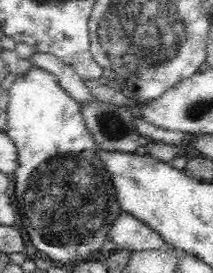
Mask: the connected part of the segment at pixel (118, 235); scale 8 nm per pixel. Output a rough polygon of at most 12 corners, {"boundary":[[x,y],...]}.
{"boundary":[[124,211],[107,238],[130,252],[170,248],[158,232]]}

